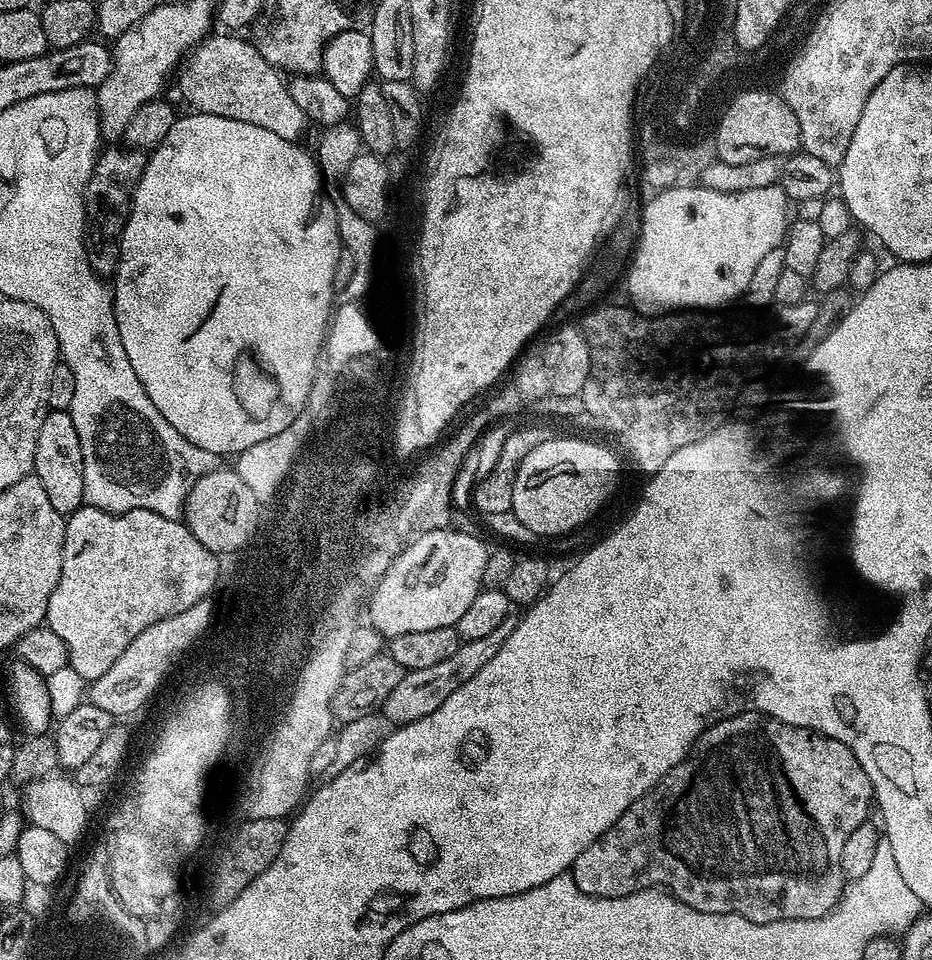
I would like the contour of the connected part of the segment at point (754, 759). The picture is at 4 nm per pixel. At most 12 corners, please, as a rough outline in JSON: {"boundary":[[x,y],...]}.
{"boundary":[[704,729],[572,863],[750,922],[840,902],[873,811],[850,746]]}

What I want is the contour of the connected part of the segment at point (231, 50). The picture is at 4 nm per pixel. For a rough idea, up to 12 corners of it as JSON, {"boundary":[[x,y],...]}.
{"boundary":[[240,34],[178,72],[189,109],[299,141],[310,121]]}

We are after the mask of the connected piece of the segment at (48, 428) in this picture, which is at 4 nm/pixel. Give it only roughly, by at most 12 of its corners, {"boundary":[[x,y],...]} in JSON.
{"boundary":[[49,411],[32,467],[54,510],[84,504],[71,411]]}

